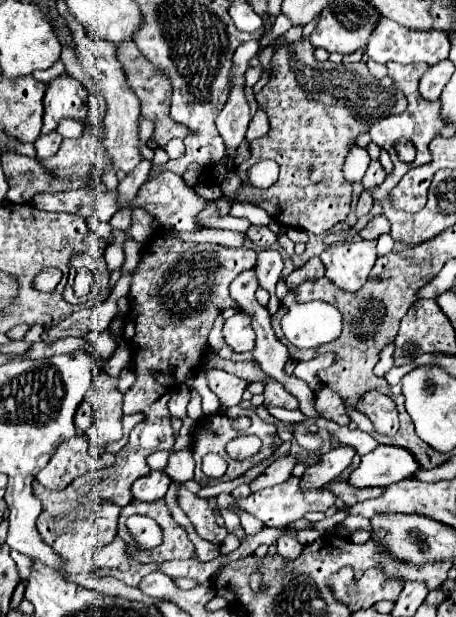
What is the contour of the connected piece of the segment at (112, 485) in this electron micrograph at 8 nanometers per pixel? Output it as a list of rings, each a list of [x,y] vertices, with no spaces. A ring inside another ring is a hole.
[[[159,228],[153,234],[149,244],[145,246],[137,270],[133,272],[129,290],[131,310],[125,320],[123,338],[133,348],[133,372],[137,378],[135,384],[125,392],[123,412],[143,412],[147,418],[131,430],[129,442],[119,450],[117,460],[109,470],[85,474],[65,490],[49,490],[37,480],[33,482],[33,492],[43,504],[43,512],[37,518],[37,530],[45,544],[53,544],[55,538],[69,528],[67,524],[77,518],[77,496],[91,492],[99,482],[109,482],[109,486],[103,484],[103,496],[107,496],[115,504],[125,506],[131,502],[131,484],[151,472],[149,464],[145,462],[147,456],[157,450],[171,450],[175,444],[171,414],[167,410],[173,384],[181,384],[189,374],[199,370],[201,360],[209,348],[207,336],[219,312],[225,308],[239,310],[239,304],[231,300],[229,284],[237,278],[237,274],[253,266],[253,258],[249,258],[247,254],[249,248],[183,242],[177,236],[179,232],[171,228]],[[157,374],[173,376],[171,386],[159,384],[155,380]]]

